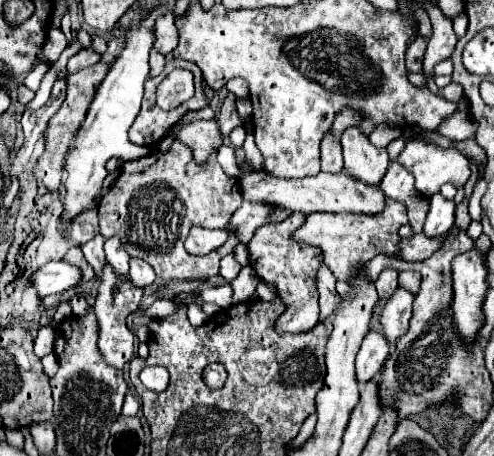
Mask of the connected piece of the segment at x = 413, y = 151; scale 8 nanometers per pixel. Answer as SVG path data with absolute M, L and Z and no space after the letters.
M408 140L406 148L398 156L398 162L406 166L414 178L416 178L416 190L424 196L432 196L440 190L444 184L452 184L456 188L464 188L470 180L470 162L464 154L460 154L456 148L438 148L434 144L428 144L424 140Z

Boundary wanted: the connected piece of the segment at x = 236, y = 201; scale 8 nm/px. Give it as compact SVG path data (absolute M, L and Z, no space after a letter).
M174 140L170 150L166 152L152 152L140 160L134 162L124 162L120 168L120 176L112 184L110 192L102 198L100 202L100 234L104 240L118 236L120 242L124 242L124 250L128 250L130 256L142 258L148 262L156 276L162 280L206 280L210 276L216 276L220 270L220 260L234 250L234 240L228 240L224 246L218 250L212 250L206 256L192 256L184 248L186 236L192 226L202 226L202 228L224 228L234 214L234 210L242 204L240 198L240 186L238 180L228 176L222 166L216 160L216 150L214 154L204 162L198 164L194 160L192 148L182 144L180 140Z

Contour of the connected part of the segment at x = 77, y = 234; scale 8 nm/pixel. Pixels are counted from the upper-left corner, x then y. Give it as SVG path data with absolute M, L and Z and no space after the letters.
M92 208L88 210L88 214L80 214L80 218L74 218L72 226L68 228L70 228L70 240L82 246L99 233L98 210Z

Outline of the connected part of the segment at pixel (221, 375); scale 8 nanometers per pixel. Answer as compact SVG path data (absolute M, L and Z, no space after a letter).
M212 362L212 364L208 364L208 366L204 368L202 378L204 378L204 384L206 384L210 390L220 390L220 388L224 386L228 374L226 374L226 368L224 368L222 364Z

